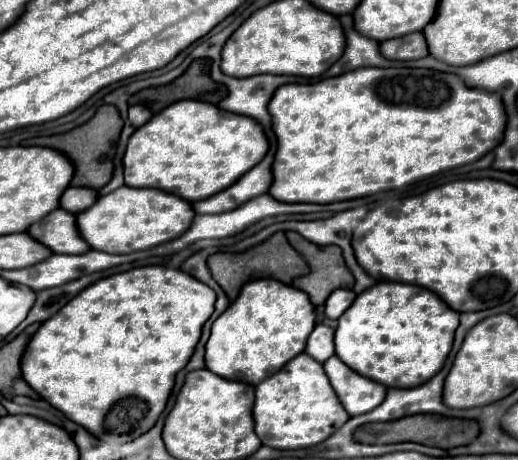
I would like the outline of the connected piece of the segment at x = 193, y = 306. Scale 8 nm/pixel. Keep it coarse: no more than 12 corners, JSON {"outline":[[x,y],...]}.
{"outline":[[101,278],[41,324],[27,384],[109,444],[145,434],[215,292]]}

